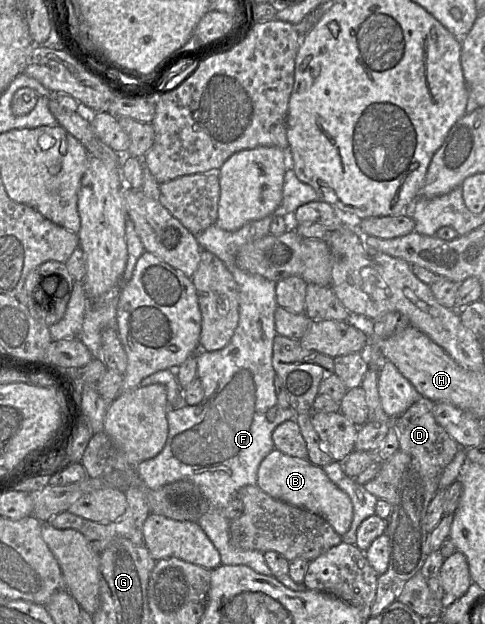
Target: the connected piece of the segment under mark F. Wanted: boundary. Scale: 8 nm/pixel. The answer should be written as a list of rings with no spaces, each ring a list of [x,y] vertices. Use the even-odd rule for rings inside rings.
[[[287,169],[284,175],[282,189],[282,201],[272,215],[263,219],[250,221],[236,231],[226,231],[219,228],[216,224],[209,226],[206,230],[196,236],[202,250],[209,251],[220,258],[228,270],[234,276],[239,288],[239,320],[229,343],[217,351],[201,350],[196,353],[197,375],[201,380],[204,397],[196,405],[185,405],[180,408],[170,408],[170,404],[175,400],[181,391],[181,387],[175,376],[169,369],[159,370],[144,379],[140,385],[147,386],[159,383],[167,390],[167,400],[169,409],[167,411],[168,437],[164,448],[155,457],[144,460],[136,466],[139,476],[145,485],[150,489],[160,487],[178,481],[188,480],[196,485],[209,502],[209,509],[197,521],[199,526],[205,531],[216,549],[220,553],[222,565],[246,565],[259,574],[273,576],[268,567],[264,553],[257,550],[241,550],[235,547],[230,540],[228,520],[224,515],[224,509],[236,497],[237,491],[246,485],[256,485],[257,472],[260,463],[274,449],[272,433],[277,426],[285,421],[295,418],[296,413],[289,408],[282,408],[278,402],[274,389],[274,379],[276,372],[272,365],[273,340],[277,335],[275,330],[275,310],[278,307],[276,300],[276,282],[265,279],[259,275],[252,275],[241,271],[235,265],[235,255],[243,245],[268,235],[270,223],[273,217],[282,216],[295,210],[306,203],[318,200],[315,190],[298,180],[292,169]],[[269,409],[276,410],[272,421],[268,420],[266,413]]]

